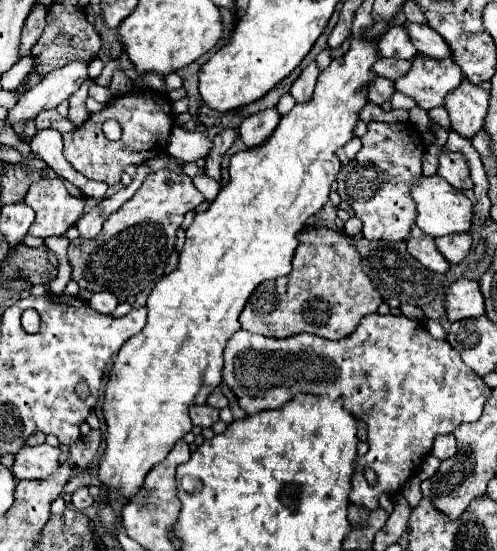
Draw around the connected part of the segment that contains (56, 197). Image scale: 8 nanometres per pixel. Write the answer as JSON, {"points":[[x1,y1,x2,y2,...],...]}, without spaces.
{"points":[[62,179,38,181,30,187,24,199,36,213,32,223,32,237,46,239,50,235,64,235,84,213,84,197,72,197]]}

